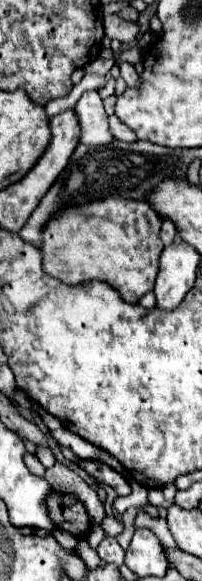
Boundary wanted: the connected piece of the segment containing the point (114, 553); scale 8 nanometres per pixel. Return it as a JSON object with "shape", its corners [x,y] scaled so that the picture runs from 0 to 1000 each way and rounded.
{"shape":[[[520,924],[500,931],[500,938],[480,941],[480,952],[500,959],[500,966],[520,969],[559,969],[559,972],[609,972],[609,962],[619,962],[619,948],[599,945],[599,938],[579,935],[569,924]]]}

